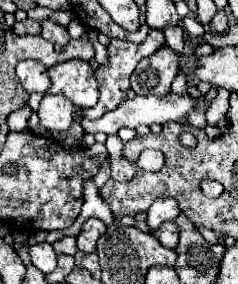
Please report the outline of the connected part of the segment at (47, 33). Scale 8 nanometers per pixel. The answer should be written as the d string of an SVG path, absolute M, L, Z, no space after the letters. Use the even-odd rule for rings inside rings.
M46 18L42 20L42 36L48 40L48 42L54 42L54 44L68 44L70 42L70 36L68 36L68 30L64 26L60 26L58 22Z

